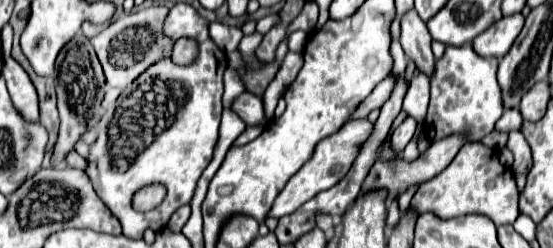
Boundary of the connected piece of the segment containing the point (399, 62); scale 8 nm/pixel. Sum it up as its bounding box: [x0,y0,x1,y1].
[392,39,408,75]

